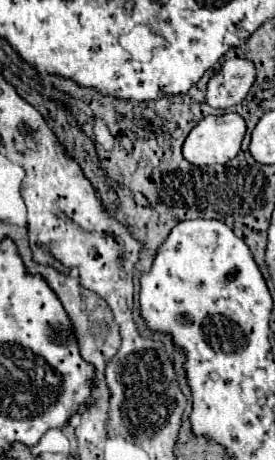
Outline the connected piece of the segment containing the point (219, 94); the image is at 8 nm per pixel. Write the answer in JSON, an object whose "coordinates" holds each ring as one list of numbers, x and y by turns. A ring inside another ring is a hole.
{"coordinates":[[226,59,224,65,210,77,206,103,216,109,226,109,240,103,256,79,256,67,248,59]]}

